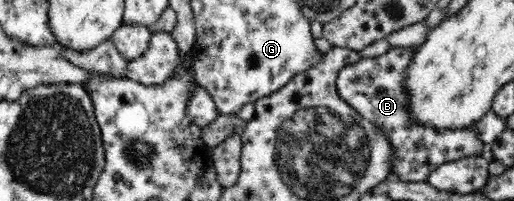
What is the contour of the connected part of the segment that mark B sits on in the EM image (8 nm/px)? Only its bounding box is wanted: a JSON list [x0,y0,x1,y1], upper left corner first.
[336,46,483,181]

